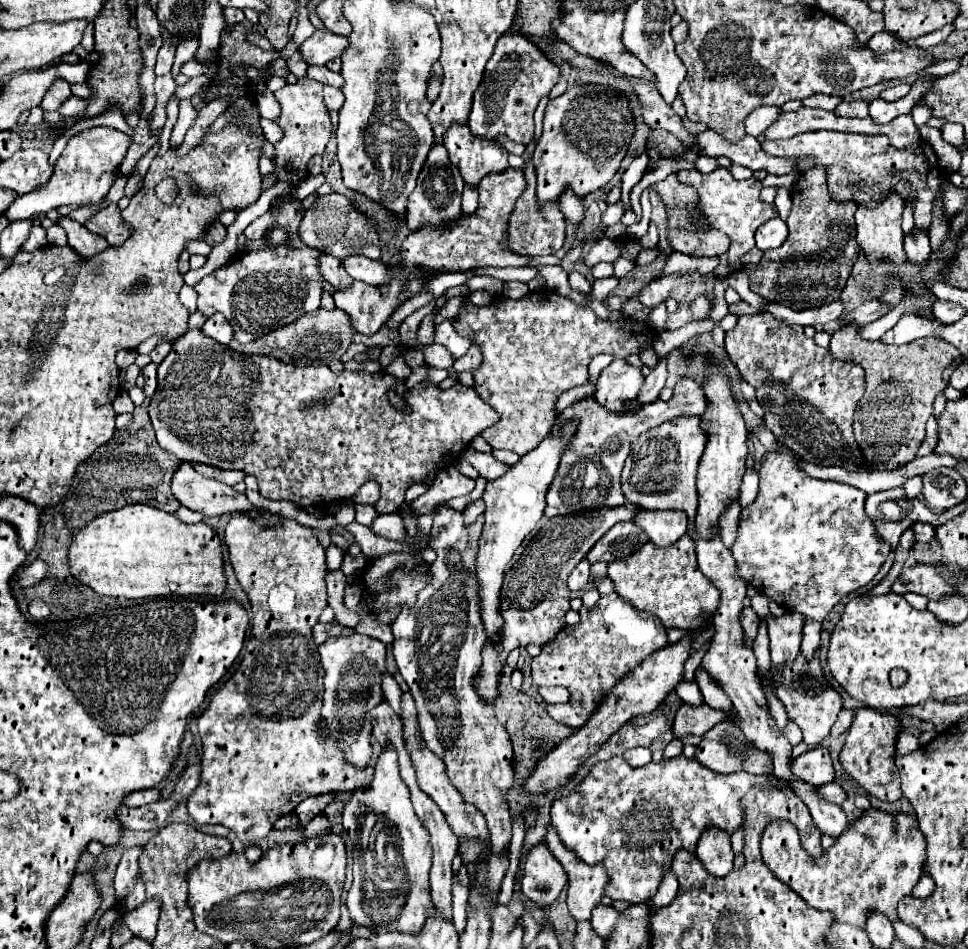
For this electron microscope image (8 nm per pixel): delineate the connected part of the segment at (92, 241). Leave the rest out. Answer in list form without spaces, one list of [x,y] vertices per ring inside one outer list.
[[[59,217],[57,223],[65,229],[65,233],[67,233],[67,237],[69,237],[69,245],[71,245],[83,259],[87,259],[87,257],[91,257],[91,255],[95,255],[95,253],[99,253],[99,251],[105,249],[105,239],[93,235],[83,223],[69,221],[69,217]]]

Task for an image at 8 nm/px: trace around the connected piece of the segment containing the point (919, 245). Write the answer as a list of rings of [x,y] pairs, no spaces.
[[[915,229],[913,237],[905,237],[905,253],[911,265],[917,265],[921,269],[927,267],[927,259],[931,255],[931,247],[929,247],[929,237],[923,231]]]

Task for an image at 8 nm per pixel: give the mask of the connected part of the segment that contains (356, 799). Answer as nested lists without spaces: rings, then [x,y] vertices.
[[[387,743],[375,763],[371,785],[355,789],[343,809],[343,829],[353,843],[353,889],[349,889],[347,907],[355,925],[363,925],[375,931],[417,933],[425,925],[425,919],[433,913],[433,903],[429,895],[429,833],[417,819],[409,795],[409,787],[399,777],[397,751],[393,751],[393,745]]]

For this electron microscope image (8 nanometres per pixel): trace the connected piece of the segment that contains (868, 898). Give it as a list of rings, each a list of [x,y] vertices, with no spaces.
[[[871,807],[863,811],[819,859],[811,859],[801,847],[799,835],[789,821],[769,823],[761,839],[761,855],[773,875],[801,895],[811,907],[827,909],[841,923],[863,929],[869,911],[881,911],[889,919],[897,919],[899,899],[911,895],[923,875],[927,843],[913,815],[883,813]]]

